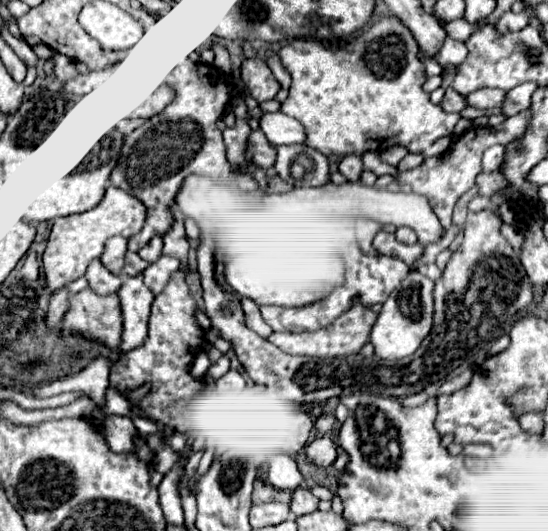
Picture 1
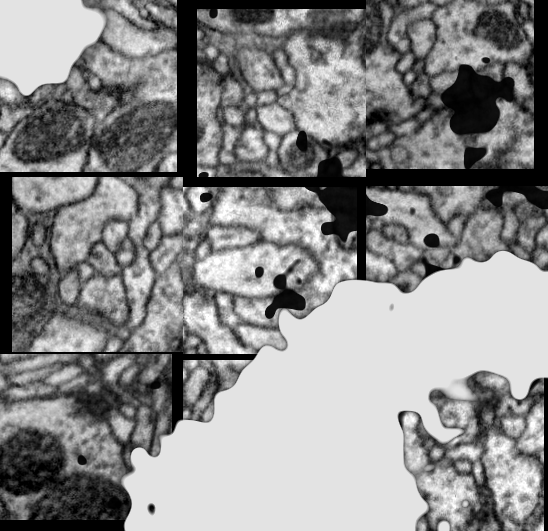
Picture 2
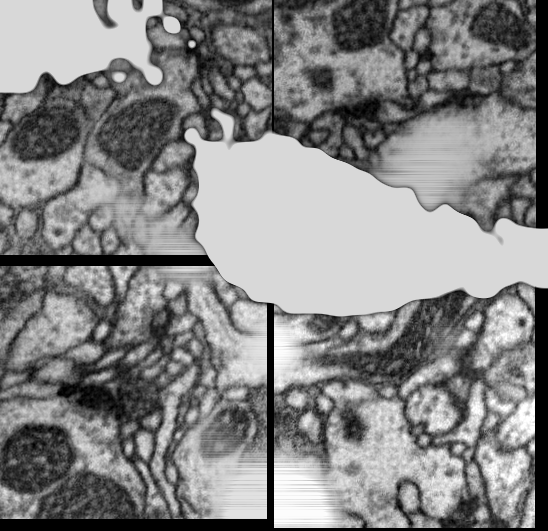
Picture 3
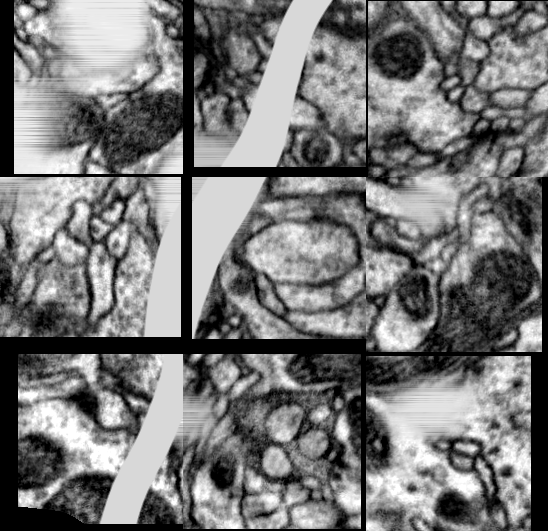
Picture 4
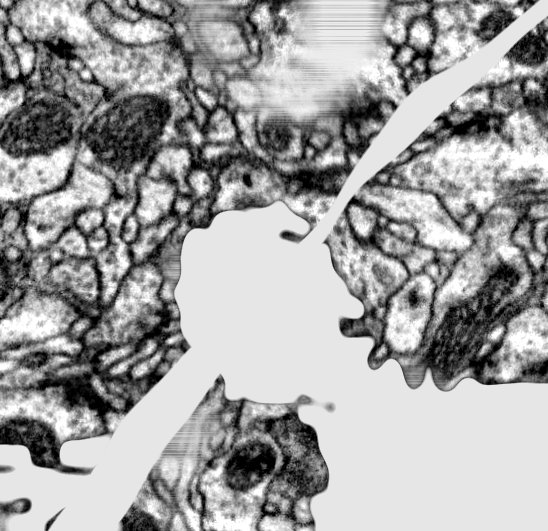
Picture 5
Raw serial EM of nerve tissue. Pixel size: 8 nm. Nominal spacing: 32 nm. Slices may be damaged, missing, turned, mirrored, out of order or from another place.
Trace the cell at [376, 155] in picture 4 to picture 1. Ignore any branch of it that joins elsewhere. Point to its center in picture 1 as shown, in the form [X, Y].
[445, 179]

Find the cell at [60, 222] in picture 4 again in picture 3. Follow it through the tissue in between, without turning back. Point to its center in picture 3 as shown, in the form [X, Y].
[65, 215]

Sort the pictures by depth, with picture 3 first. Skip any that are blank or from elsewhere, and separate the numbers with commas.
3, 5, 2, 1, 4

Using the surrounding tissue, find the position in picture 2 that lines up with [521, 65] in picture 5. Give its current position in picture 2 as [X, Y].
[500, 50]

